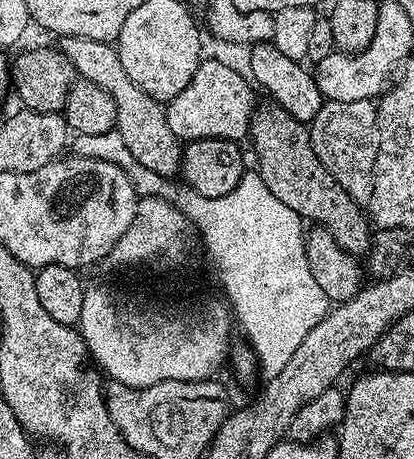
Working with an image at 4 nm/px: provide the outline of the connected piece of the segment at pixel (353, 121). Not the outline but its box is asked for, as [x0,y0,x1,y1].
[309,99,379,205]

